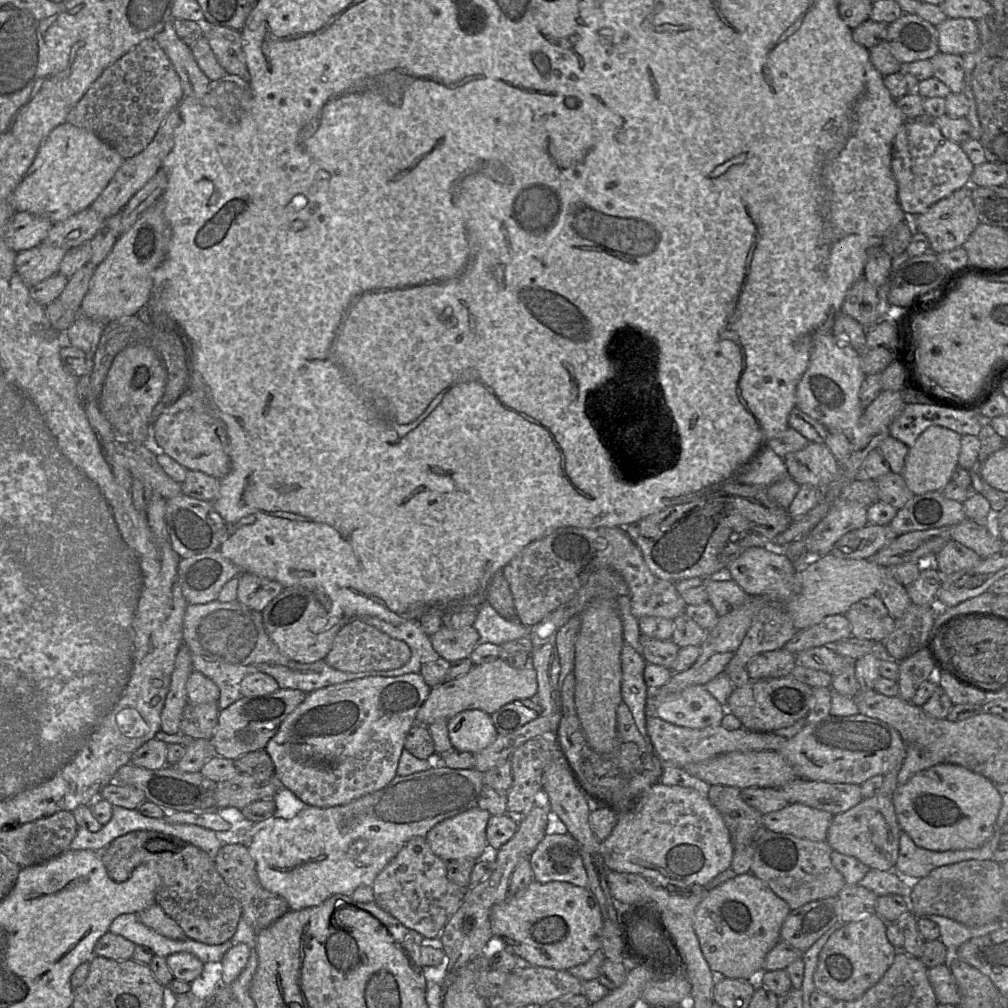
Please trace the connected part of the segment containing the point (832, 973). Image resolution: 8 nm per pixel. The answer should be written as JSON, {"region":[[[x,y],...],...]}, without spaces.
{"region":[[[876,912],[844,923],[820,951],[814,973],[815,988],[835,1000],[856,1000],[882,978],[897,951],[888,940],[887,922]]]}

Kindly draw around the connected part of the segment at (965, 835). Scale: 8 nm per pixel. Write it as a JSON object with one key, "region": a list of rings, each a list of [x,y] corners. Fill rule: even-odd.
{"region":[[[945,763],[923,770],[914,775],[906,784],[899,785],[893,794],[893,804],[902,831],[906,832],[918,847],[936,852],[944,852],[951,850],[976,849],[983,846],[995,832],[997,817],[1002,807],[1002,797],[997,790],[996,785],[986,777],[972,772],[963,766]]]}

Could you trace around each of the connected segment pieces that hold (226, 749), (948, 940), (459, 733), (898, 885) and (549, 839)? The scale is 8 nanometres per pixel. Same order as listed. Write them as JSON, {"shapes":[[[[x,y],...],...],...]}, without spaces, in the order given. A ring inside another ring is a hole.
{"shapes":[[[[277,689],[275,692],[267,694],[267,695],[262,695],[262,696],[255,696],[255,697],[241,697],[231,705],[229,705],[227,708],[220,710],[219,715],[218,715],[218,722],[216,725],[216,729],[211,736],[210,742],[213,746],[213,755],[214,751],[218,756],[224,757],[226,759],[231,759],[235,760],[238,757],[260,749],[265,749],[268,741],[277,733],[279,726],[281,722],[298,706],[300,705],[306,698],[307,694],[299,689]]],[[[929,915],[925,917],[939,926],[939,940],[946,946],[952,956],[966,941],[995,932],[1002,928],[1004,924],[1003,921],[995,921],[981,927],[972,928],[943,916]]],[[[468,709],[448,720],[448,735],[454,749],[476,754],[492,744],[498,733],[490,714]]],[[[870,869],[869,872],[864,876],[864,878],[857,883],[863,887],[868,888],[873,891],[878,897],[889,894],[897,894],[902,896],[906,902],[909,903],[909,910],[911,904],[911,894],[912,894],[912,881],[919,879],[908,879],[907,877],[901,876],[898,872],[893,870],[878,870]]],[[[566,830],[547,833],[529,856],[534,880],[540,883],[565,881],[588,887],[587,871],[578,842]]]]}

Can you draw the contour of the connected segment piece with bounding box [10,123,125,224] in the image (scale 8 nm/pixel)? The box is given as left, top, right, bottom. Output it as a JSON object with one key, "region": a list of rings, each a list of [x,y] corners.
{"region":[[[64,123],[43,141],[26,175],[13,191],[10,203],[16,212],[46,217],[54,224],[88,208],[109,184],[125,159],[109,144],[86,129]]]}

